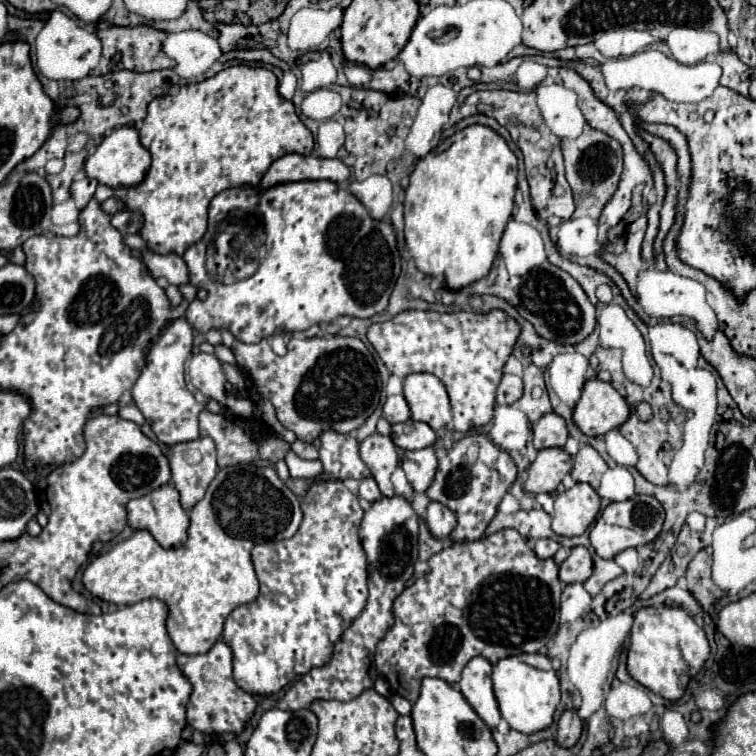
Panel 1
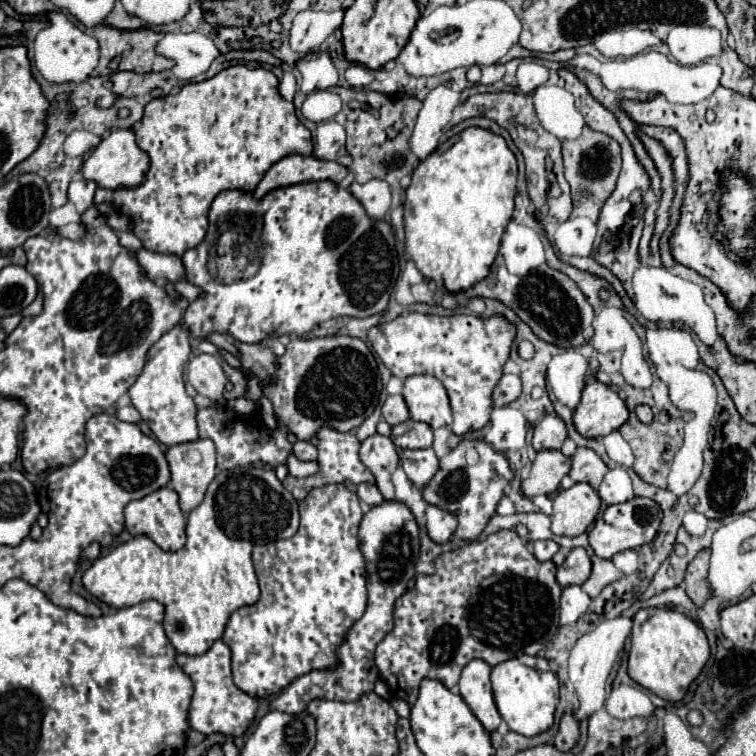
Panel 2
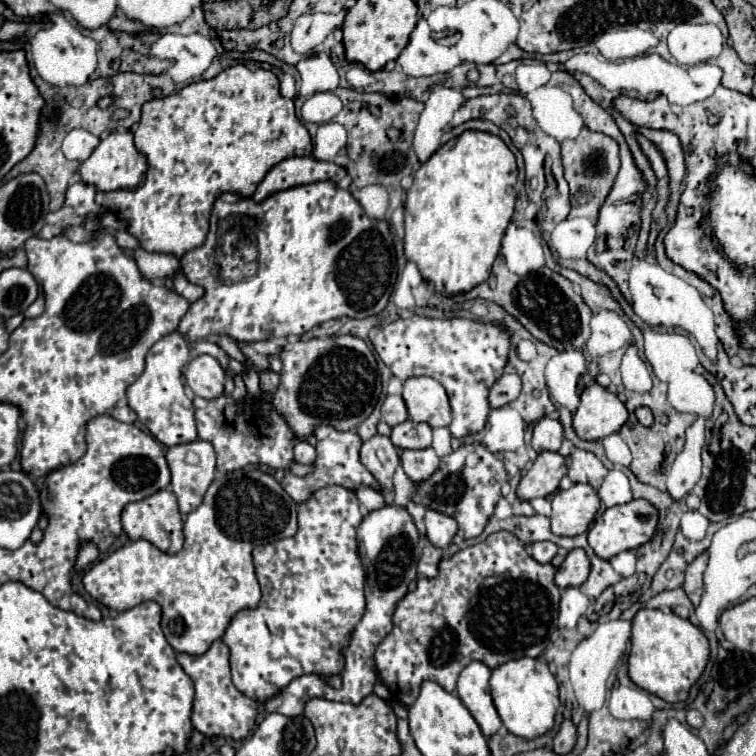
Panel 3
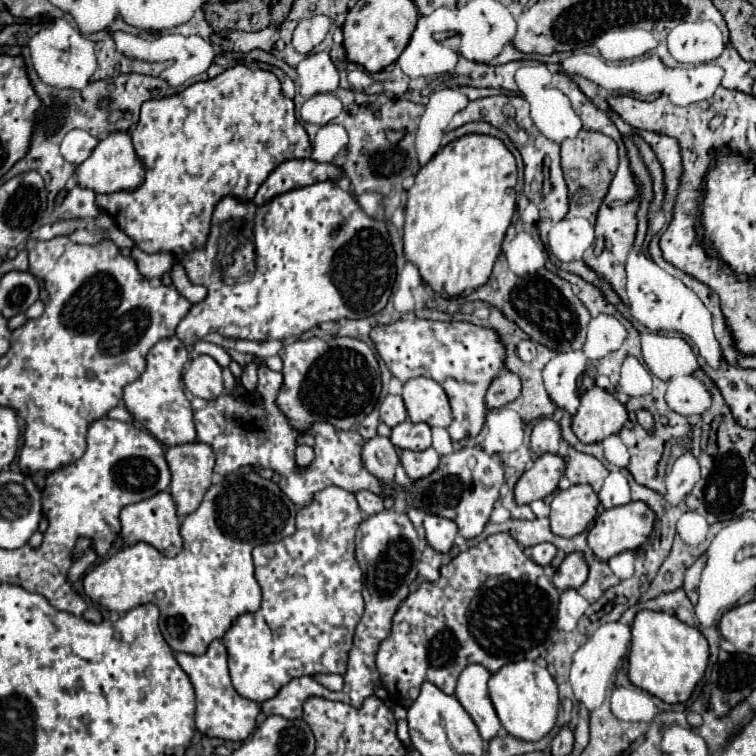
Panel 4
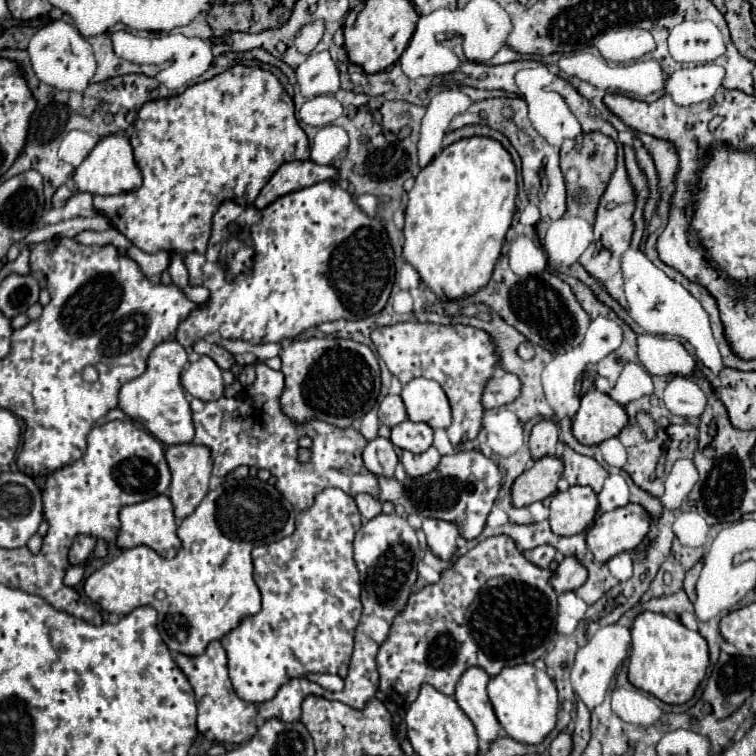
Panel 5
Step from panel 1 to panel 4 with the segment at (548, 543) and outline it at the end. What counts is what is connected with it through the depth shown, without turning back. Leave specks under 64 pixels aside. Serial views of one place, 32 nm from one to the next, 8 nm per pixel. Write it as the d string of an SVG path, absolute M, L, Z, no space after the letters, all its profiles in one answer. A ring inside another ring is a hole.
M536 544L536 548L530 548L528 556L530 556L530 560L534 560L540 566L548 566L552 562L552 558L556 556L556 546L552 546L552 544Z

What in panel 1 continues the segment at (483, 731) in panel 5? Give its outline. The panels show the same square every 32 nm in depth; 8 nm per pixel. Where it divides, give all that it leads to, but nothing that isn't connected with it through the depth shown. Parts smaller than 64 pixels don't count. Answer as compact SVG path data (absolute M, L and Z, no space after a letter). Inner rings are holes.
M476 656L464 666L462 680L458 682L458 686L466 702L486 722L486 726L496 728L502 716L500 716L500 710L492 692L490 674L492 674L492 664L486 658Z

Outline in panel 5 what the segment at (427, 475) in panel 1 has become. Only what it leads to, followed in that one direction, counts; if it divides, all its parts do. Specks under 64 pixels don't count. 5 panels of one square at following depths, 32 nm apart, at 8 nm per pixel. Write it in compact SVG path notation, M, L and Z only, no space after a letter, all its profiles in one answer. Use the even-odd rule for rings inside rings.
M430 446L430 448L428 448L426 452L422 452L422 454L404 452L402 458L400 458L400 462L404 464L406 474L412 476L412 478L416 478L416 476L424 476L424 474L432 472L432 470L438 466L438 462L440 462L440 452L438 452L434 446Z

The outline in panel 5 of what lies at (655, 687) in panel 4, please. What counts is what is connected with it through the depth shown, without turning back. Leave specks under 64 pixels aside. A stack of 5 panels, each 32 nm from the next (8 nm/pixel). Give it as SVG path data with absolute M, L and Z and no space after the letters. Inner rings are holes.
M642 612L632 624L632 650L628 662L628 680L632 686L652 694L666 704L688 702L708 668L708 644L698 634L688 630L682 622L664 614Z

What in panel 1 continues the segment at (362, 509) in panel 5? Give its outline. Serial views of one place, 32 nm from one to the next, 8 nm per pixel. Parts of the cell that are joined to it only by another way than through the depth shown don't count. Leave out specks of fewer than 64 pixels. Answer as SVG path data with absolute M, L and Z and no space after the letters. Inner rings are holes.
M366 478L366 480L362 480L362 482L360 482L358 496L360 496L360 498L364 498L366 502L370 502L370 504L382 498L382 494L380 494L380 490L378 490L378 484L376 484L372 478Z

